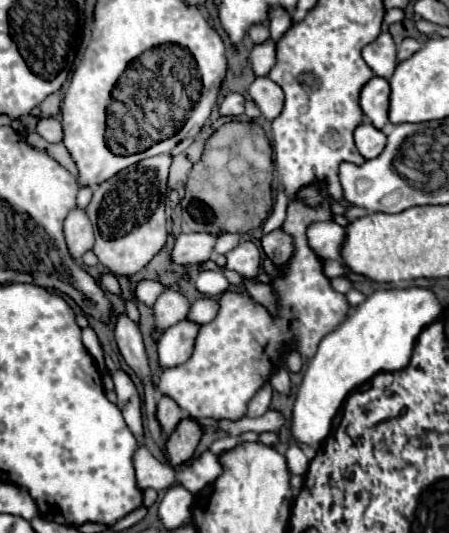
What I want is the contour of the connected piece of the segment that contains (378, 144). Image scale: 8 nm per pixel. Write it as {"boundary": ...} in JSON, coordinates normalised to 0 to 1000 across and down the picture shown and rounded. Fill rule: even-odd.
{"boundary":[[[811,229],[793,240],[788,248],[788,259],[793,259],[793,274],[802,281],[802,289],[824,300],[824,296],[837,296],[855,274],[860,274],[860,251],[842,240],[833,240],[824,229]]]}

